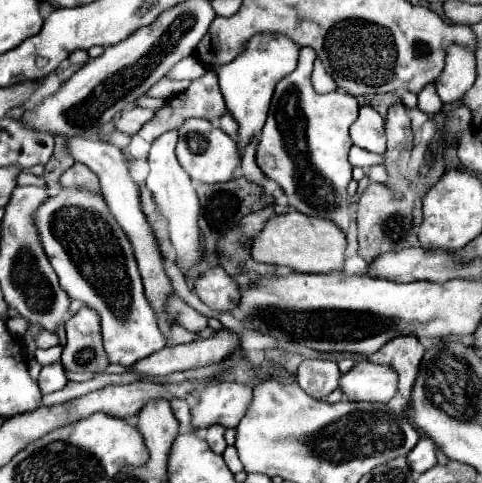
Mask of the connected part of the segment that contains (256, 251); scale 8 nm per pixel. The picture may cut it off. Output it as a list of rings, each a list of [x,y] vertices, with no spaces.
[[[291,210],[283,216],[273,216],[265,224],[265,228],[257,234],[253,242],[251,256],[257,262],[291,266],[297,272],[327,274],[343,270],[345,248],[347,248],[347,236],[337,224],[331,224],[331,220],[321,220],[319,216],[307,216],[297,210]]]

